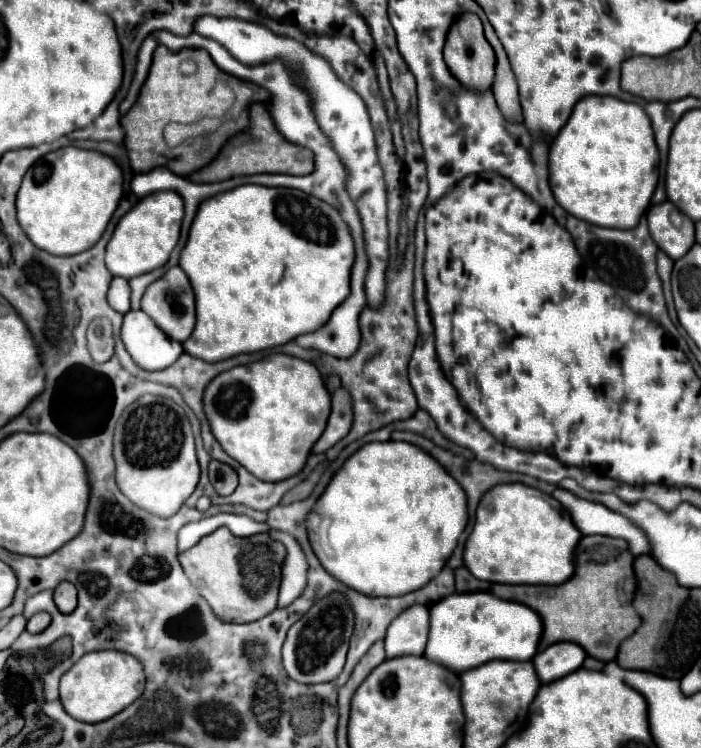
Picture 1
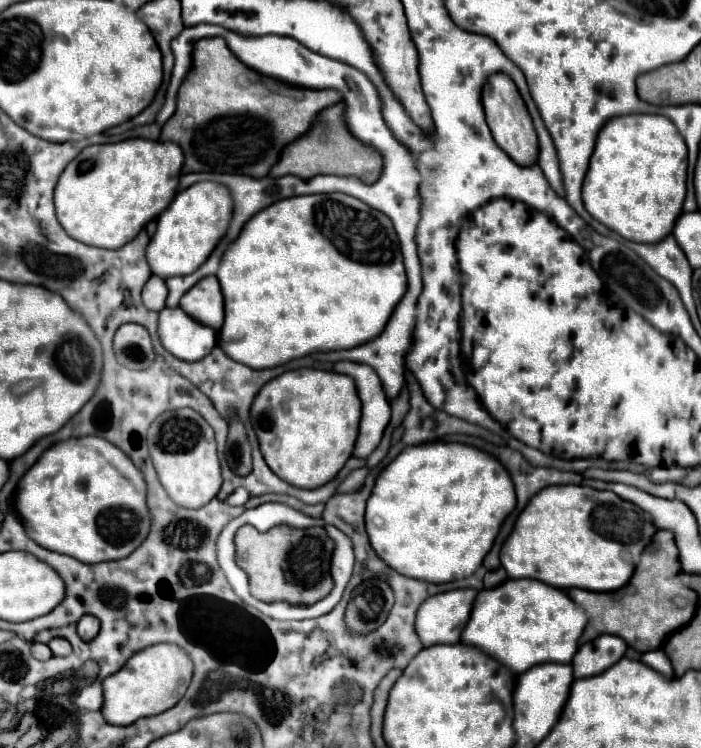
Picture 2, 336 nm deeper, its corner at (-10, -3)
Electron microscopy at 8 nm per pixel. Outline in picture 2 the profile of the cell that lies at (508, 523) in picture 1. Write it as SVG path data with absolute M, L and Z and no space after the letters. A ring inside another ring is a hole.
M548 486L540 490L520 512L514 528L500 550L500 562L510 578L532 578L556 588L584 588L592 592L614 592L622 588L632 572L634 560L652 540L656 528L638 506L622 500L614 492L602 492L588 486Z

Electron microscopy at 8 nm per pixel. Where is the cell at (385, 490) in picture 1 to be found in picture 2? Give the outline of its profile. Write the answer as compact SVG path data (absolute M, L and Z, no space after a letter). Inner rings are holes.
M424 442L418 446L406 446L376 478L374 484L374 492L370 494L368 502L366 502L366 532L370 536L370 544L374 548L374 552L378 552L378 556L382 556L382 560L386 560L386 564L390 564L390 568L394 568L398 574L410 576L414 580L426 580L432 584L444 584L444 582L452 582L452 580L460 580L460 578L468 578L476 572L476 568L482 564L484 556L488 554L488 550L492 548L492 542L500 530L502 520L506 518L506 514L510 514L516 506L516 494L514 494L514 484L506 472L506 468L492 458L486 452L480 452L472 446L466 444L458 444L458 442Z

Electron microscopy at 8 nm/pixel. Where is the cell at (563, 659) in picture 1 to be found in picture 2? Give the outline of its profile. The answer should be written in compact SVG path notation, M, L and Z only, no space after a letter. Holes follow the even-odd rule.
M602 634L592 642L586 642L572 658L574 678L588 678L604 672L616 664L626 652L626 642L618 636Z

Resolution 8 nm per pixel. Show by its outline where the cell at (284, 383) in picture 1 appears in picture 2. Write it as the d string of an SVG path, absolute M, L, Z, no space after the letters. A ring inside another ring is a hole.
M300 368L262 386L250 408L250 420L268 468L288 484L318 488L330 482L352 456L360 422L360 398L350 376Z

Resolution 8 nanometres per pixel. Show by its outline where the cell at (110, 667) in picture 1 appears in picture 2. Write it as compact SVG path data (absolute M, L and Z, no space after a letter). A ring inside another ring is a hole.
M176 644L148 646L130 656L130 660L126 660L126 664L116 674L108 676L102 682L104 690L102 716L108 724L128 726L138 718L160 714L172 708L182 698L182 694L190 684L190 676L192 676L192 662L182 648L178 648Z

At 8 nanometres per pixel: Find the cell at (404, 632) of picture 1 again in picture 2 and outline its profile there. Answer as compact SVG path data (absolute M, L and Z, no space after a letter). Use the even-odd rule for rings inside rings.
M466 588L444 592L424 600L414 622L422 644L456 644L460 640L464 624L468 622L476 594L476 590Z

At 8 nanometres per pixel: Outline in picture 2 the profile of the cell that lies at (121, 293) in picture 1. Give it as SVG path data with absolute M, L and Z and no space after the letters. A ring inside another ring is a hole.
M150 276L150 280L142 288L142 304L146 304L146 308L158 312L164 308L166 294L168 294L168 290L166 290L164 280L158 276Z

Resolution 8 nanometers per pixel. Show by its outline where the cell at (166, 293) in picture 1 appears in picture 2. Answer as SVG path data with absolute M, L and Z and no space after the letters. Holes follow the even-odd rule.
M206 276L196 282L182 298L180 308L200 324L220 330L224 322L224 300L216 276Z

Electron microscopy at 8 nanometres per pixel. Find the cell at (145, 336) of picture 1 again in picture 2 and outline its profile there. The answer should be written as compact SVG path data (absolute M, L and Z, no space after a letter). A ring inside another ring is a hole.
M180 308L160 310L158 336L172 356L186 362L202 360L216 346L216 330L194 322Z

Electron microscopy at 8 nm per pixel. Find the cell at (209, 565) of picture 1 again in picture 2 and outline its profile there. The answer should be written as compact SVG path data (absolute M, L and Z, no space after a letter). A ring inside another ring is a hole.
M242 526L234 536L234 546L238 566L248 576L250 594L262 602L314 604L332 590L330 556L334 542L326 536L324 528L296 530L276 526L268 532L258 532L254 526Z

